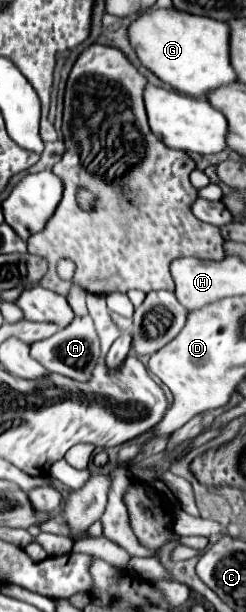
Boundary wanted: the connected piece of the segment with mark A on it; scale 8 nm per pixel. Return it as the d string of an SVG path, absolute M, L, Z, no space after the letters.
M89 315L75 317L67 327L59 329L55 335L43 341L31 343L31 357L37 359L47 371L61 373L65 377L75 377L77 381L87 381L91 375L91 369L97 365L99 359L99 337L95 333L93 321Z

